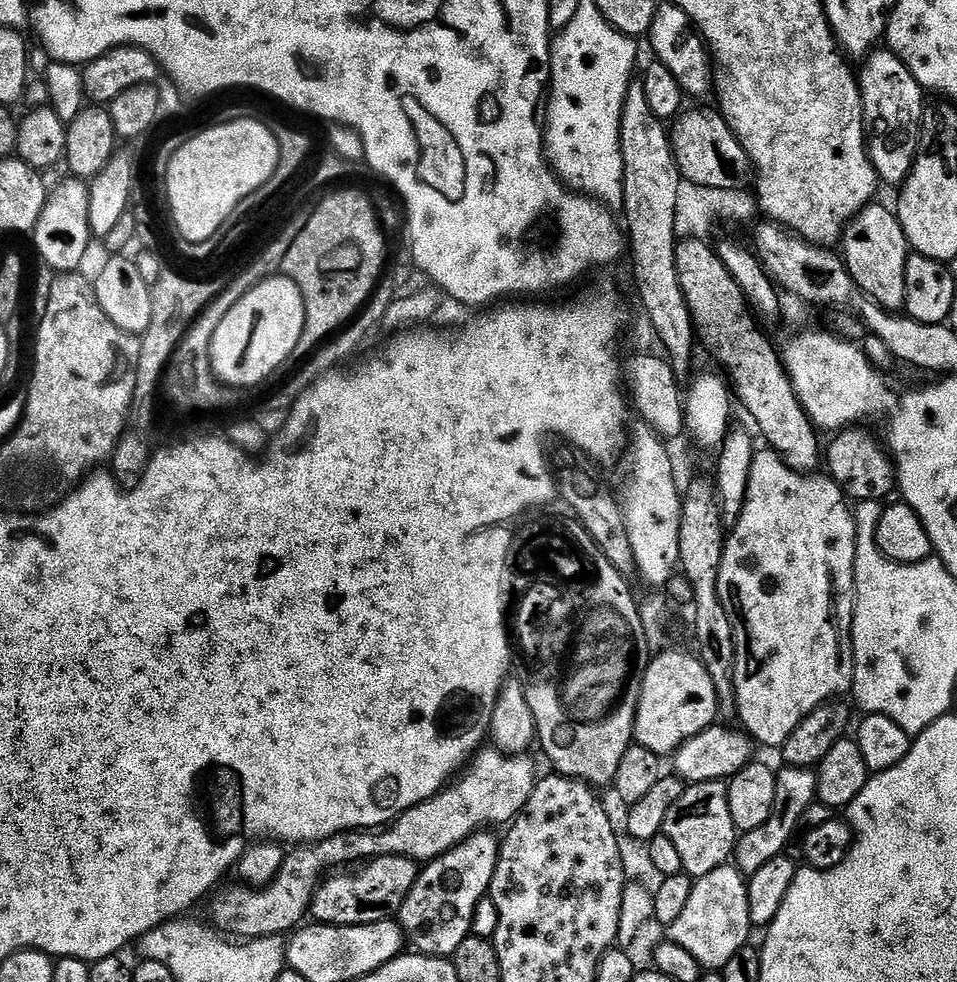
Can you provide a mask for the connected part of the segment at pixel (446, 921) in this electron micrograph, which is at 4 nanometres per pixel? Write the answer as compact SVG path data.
M481 830L466 837L458 846L454 846L449 852L443 852L438 858L427 861L419 869L414 886L410 894L404 900L398 913L398 923L404 930L407 943L412 944L417 953L426 956L442 956L451 958L462 946L466 937L472 935L472 923L474 922L474 910L478 902L489 895L494 878L494 870L498 866L501 841L496 840L492 830Z

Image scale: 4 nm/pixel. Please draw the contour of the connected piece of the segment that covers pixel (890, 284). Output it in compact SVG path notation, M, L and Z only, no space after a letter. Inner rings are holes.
M873 202L853 216L842 233L842 259L859 291L887 311L903 309L905 296L906 262L910 255L908 239L896 221L891 207L883 208Z

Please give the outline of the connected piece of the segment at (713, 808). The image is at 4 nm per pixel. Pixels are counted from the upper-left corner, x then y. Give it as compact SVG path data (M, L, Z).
M711 780L685 787L666 814L663 835L674 842L682 858L684 872L693 878L710 874L710 870L718 870L729 863L736 850L738 830L734 826L734 818L730 816L727 783Z

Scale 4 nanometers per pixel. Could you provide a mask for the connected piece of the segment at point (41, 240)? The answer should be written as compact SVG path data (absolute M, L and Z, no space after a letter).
M79 178L67 179L49 191L46 206L42 206L42 214L30 233L30 239L36 243L37 254L56 274L76 272L88 256L88 243L94 240L90 226L89 185Z

